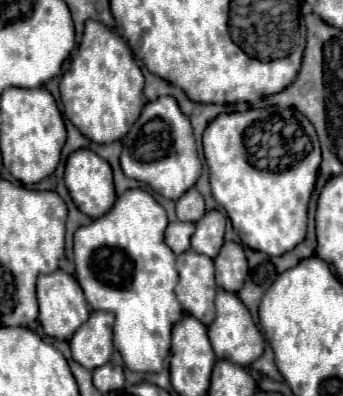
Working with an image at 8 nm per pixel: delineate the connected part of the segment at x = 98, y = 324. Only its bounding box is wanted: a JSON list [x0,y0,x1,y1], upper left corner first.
[69,312,113,370]

